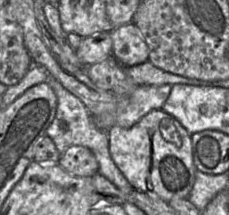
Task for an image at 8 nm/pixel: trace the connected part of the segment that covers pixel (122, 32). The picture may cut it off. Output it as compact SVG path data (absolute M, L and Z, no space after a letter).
M127 23L111 32L111 55L124 67L130 67L147 62L149 48L139 28L133 23Z

